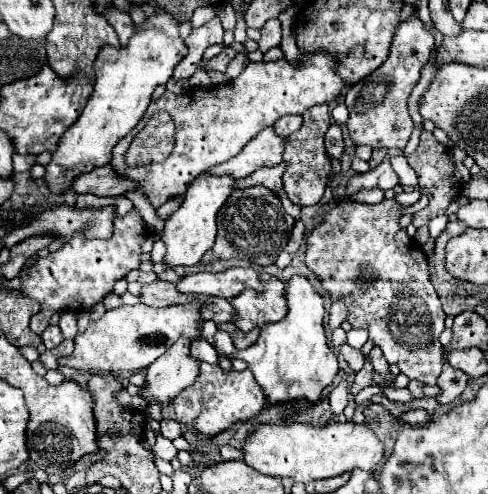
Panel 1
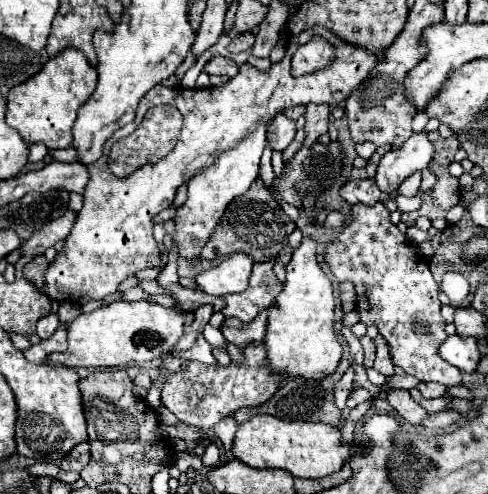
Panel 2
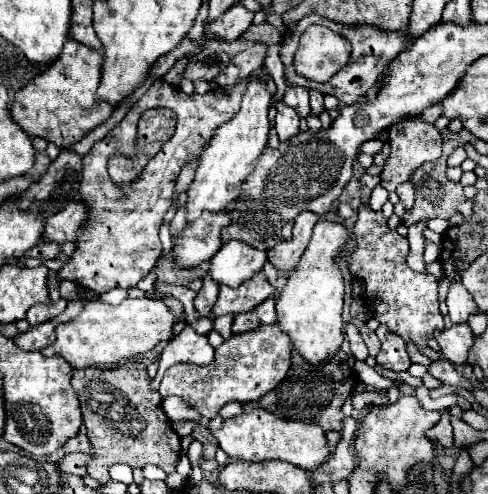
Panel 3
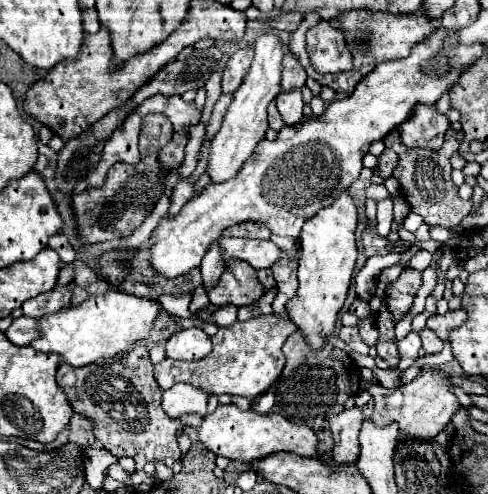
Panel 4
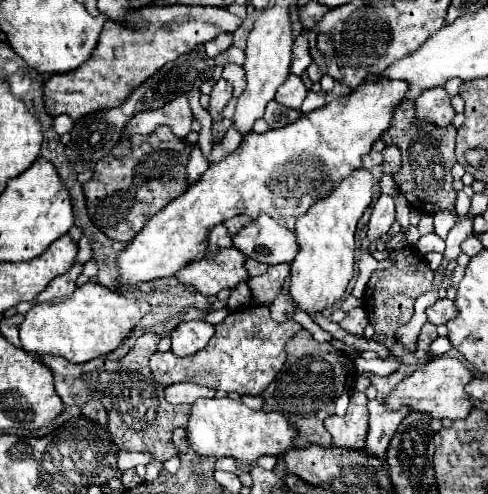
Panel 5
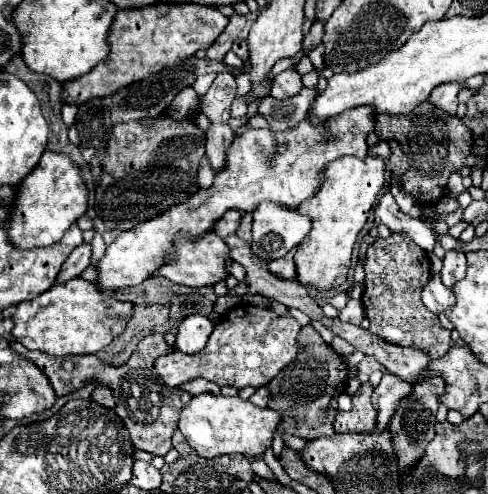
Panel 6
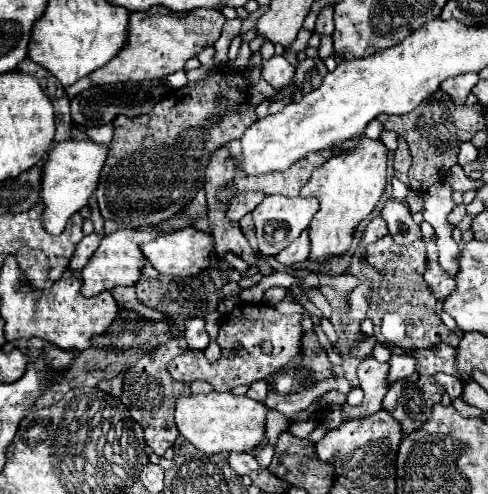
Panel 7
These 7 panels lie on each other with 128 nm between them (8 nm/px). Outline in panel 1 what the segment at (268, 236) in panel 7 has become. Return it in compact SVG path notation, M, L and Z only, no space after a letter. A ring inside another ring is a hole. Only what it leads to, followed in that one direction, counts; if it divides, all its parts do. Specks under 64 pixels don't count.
M228 268L220 274L210 272L196 272L186 274L178 284L176 290L182 294L204 294L204 296L220 296L230 300L232 296L238 296L242 290L262 290L262 282L252 268Z

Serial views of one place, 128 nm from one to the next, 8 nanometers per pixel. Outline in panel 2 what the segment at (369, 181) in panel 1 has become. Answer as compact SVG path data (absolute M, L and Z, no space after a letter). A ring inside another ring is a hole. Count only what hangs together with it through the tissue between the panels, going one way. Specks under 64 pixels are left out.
M426 132L412 134L402 148L390 150L382 156L376 170L376 184L382 192L396 190L408 176L424 170L434 156L434 148L426 138Z

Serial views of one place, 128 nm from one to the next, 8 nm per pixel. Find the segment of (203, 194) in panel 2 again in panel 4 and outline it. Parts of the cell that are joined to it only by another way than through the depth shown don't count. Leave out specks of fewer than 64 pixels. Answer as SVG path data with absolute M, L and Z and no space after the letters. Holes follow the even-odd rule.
M264 32L258 36L254 46L254 60L248 76L242 86L232 94L232 104L222 120L220 132L214 136L210 144L210 156L206 174L210 182L224 182L238 176L242 164L252 156L256 144L264 140L268 130L268 104L280 94L280 76L282 76L282 40L274 32Z

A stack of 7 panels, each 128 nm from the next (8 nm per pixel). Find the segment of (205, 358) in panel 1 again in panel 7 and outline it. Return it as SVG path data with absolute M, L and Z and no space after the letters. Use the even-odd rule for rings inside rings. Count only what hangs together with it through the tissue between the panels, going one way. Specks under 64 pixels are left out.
M186 318L184 322L184 340L190 350L204 350L210 342L204 328L204 318Z

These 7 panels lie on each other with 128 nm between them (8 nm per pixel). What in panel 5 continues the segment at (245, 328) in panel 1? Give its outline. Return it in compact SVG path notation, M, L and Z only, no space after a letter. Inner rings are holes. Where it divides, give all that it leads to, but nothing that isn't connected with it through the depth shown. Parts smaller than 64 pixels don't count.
M224 248L214 258L204 258L182 268L176 278L184 284L192 284L204 296L216 296L220 290L234 290L240 282L248 282L244 268L246 258L236 248Z

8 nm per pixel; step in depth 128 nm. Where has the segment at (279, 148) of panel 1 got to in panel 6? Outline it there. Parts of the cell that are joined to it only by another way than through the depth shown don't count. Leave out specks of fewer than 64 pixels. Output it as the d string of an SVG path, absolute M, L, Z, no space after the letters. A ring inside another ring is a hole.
M286 70L286 72L280 72L274 82L272 82L272 96L278 98L278 100L286 100L286 98L292 98L296 96L300 90L302 90L302 78L296 70Z

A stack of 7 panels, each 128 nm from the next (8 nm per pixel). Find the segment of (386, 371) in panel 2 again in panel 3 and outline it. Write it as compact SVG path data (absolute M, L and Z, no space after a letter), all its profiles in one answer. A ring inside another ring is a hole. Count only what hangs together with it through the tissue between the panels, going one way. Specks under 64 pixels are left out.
M380 326L376 330L376 336L382 342L382 348L376 356L376 364L380 364L382 368L400 372L400 370L408 370L408 354L406 354L406 344L402 338L394 336L388 328Z

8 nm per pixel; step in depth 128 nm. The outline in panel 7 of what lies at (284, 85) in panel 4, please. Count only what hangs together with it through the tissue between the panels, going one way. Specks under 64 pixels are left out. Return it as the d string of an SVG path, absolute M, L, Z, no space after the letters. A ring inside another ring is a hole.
M330 6L318 14L318 22L316 22L314 32L316 34L332 34L334 32L334 20L332 20L332 8Z

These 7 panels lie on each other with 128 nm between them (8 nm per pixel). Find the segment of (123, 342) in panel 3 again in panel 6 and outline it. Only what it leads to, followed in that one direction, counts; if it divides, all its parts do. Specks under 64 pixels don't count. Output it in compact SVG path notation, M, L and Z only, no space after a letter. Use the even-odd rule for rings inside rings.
M76 278L66 284L54 284L48 292L36 296L36 300L18 304L12 334L28 350L40 350L50 356L96 354L124 332L132 314L132 302L120 302L110 294L100 292L96 284Z

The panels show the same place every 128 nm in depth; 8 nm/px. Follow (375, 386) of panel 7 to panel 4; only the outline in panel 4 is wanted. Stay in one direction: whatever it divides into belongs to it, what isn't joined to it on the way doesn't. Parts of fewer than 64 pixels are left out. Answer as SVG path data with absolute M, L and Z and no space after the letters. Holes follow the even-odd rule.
M358 406L330 418L334 446L340 446L340 464L352 464L358 460L358 452L360 452L358 434L360 434L362 422L364 418Z

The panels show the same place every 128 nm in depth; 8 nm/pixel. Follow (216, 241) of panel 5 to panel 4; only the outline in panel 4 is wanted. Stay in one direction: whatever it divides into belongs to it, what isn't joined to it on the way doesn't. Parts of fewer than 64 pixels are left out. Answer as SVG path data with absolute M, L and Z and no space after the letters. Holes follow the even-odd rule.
M214 242L210 246L210 250L206 252L204 260L202 260L202 282L204 282L204 288L212 288L212 284L216 284L220 280L220 274L224 272L224 264L222 264L222 250L218 246L218 242Z

